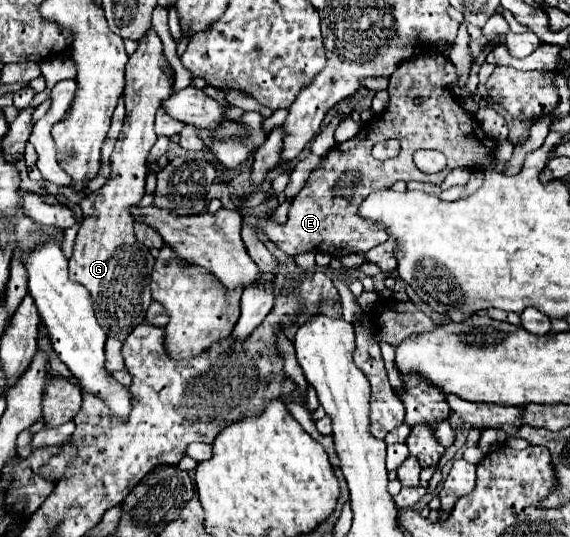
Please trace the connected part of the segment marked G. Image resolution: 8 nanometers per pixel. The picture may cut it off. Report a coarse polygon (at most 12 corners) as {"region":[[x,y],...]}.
{"region":[[155,30],[127,62],[127,116],[69,276],[107,336],[145,320],[155,258],[129,208],[145,196],[155,112],[173,92]]}

